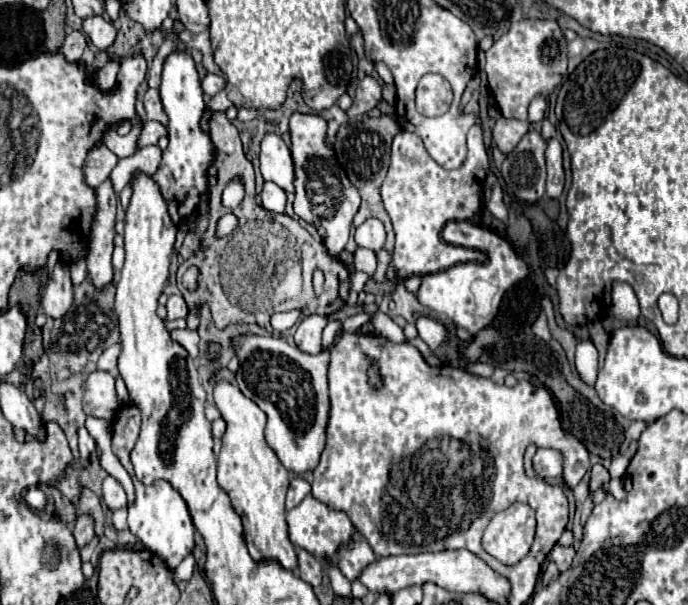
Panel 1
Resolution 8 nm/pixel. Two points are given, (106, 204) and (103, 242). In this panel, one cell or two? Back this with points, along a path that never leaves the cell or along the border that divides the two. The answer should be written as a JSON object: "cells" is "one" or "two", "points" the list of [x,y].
{"cells":"one","points":[[107,223]]}

